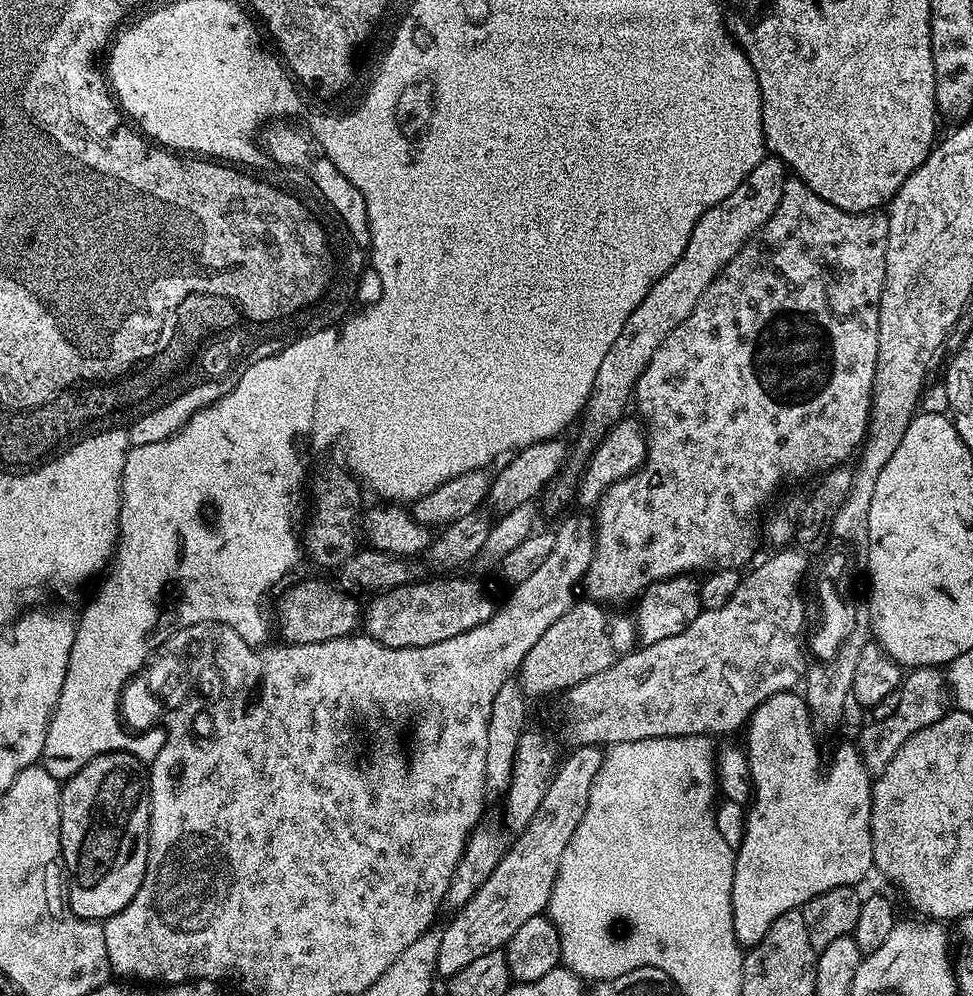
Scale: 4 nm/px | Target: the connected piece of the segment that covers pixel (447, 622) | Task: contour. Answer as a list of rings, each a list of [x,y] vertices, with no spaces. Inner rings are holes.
[[[432,580],[429,584],[413,582],[403,584],[389,592],[382,592],[371,597],[372,600],[362,612],[362,628],[367,635],[379,644],[391,648],[421,648],[434,642],[446,642],[446,638],[454,638],[466,630],[474,630],[482,622],[491,618],[494,603],[484,593],[484,588],[476,580]]]

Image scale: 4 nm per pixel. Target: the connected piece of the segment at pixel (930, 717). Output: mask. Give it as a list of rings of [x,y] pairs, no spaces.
[[[939,667],[935,668],[914,668],[903,677],[900,685],[900,705],[890,718],[872,720],[860,732],[858,747],[860,749],[860,759],[868,767],[869,773],[879,774],[886,766],[890,766],[890,758],[898,754],[902,742],[918,730],[926,730],[934,722],[938,722],[946,713],[944,703],[949,703],[950,692],[946,687],[946,676]]]

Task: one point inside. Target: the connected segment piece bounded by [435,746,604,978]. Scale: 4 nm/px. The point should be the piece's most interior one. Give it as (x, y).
(519, 889)

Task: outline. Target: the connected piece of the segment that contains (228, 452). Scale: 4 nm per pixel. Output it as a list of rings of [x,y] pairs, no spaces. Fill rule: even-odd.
[[[322,340],[294,342],[294,347],[285,350],[284,356],[275,356],[264,364],[254,365],[252,372],[245,374],[244,380],[239,380],[236,389],[230,390],[207,408],[194,413],[176,435],[150,446],[141,446],[140,452],[132,455],[132,460],[127,460],[124,479],[124,543],[123,549],[118,550],[118,562],[113,564],[116,573],[110,574],[108,588],[93,595],[90,599],[92,601],[85,606],[84,613],[78,616],[81,629],[74,638],[74,646],[70,650],[70,662],[66,670],[66,682],[62,682],[62,694],[58,694],[56,709],[52,712],[50,726],[46,730],[42,767],[56,780],[63,782],[70,779],[75,772],[82,770],[82,766],[86,766],[86,762],[90,762],[96,756],[107,752],[126,752],[133,747],[132,740],[128,737],[129,729],[125,727],[121,719],[121,692],[125,684],[149,663],[153,655],[152,644],[156,644],[157,639],[170,637],[180,628],[192,627],[198,623],[224,623],[236,630],[239,637],[248,645],[263,645],[263,640],[268,636],[268,624],[264,621],[264,595],[275,584],[282,583],[295,570],[296,563],[300,560],[300,552],[302,556],[302,544],[301,541],[300,544],[296,541],[295,528],[298,521],[296,507],[300,501],[302,458],[296,453],[295,448],[292,448],[292,436],[308,428],[310,390],[316,388],[316,372],[320,368],[318,361],[321,351]],[[207,508],[216,512],[216,528],[208,528],[208,516],[204,513]]]

